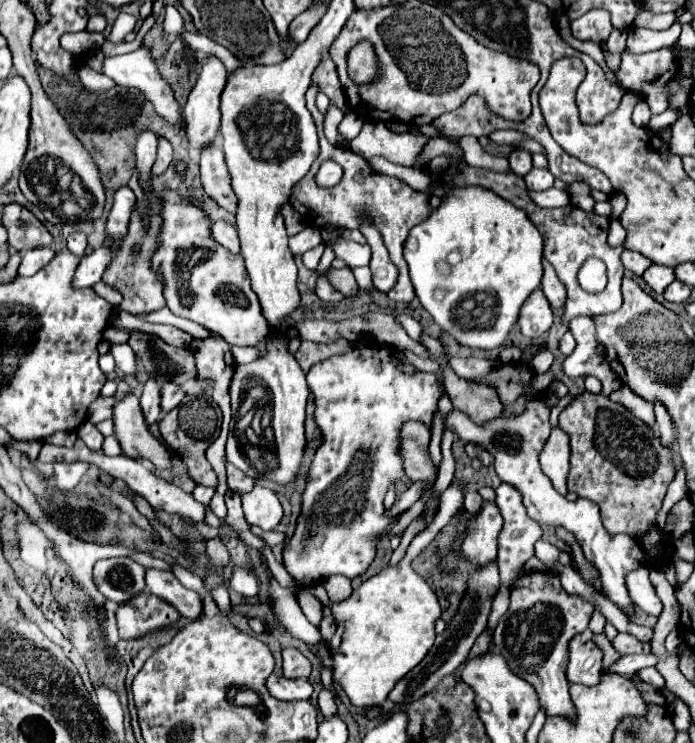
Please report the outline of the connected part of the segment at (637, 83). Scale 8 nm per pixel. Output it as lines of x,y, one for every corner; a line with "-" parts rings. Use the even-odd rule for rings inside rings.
658,49
658,51
652,51
652,53
644,53
644,55
624,53
622,55
622,65
620,65
618,71
612,72
620,79
624,89
628,89
632,93
638,93
646,99
652,115
664,113
668,109
666,83
678,75
678,61
676,61
672,49

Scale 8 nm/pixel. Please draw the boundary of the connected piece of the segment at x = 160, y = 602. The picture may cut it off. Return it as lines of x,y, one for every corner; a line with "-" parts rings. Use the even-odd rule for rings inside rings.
138,593
130,601
118,605
116,623
122,639
142,637
162,625
170,625
180,619
180,613
164,599
152,593

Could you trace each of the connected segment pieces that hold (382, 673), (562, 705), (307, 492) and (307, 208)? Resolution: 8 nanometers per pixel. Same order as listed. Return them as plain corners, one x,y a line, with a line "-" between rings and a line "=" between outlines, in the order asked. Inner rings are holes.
450,485
440,497
438,519
428,531
422,531
412,539
406,557
396,567
386,567
378,575
364,581
344,603
330,603
322,585
308,587
334,611
336,631
328,643
334,663
332,679
344,689
354,707
372,707
384,703
394,685
430,651
436,637
434,621
440,617
440,605
428,583
412,571
410,561
418,557
418,553
438,535
438,531
448,525
450,517
462,509
462,501
462,485
=
532,571
516,581
520,583
510,589
510,607
494,629
494,647
504,655
508,667
518,677
532,683
546,717
566,717
574,721
576,707
570,699
568,679
564,675
564,663
568,663
566,651
572,635
588,627
594,607
584,603
584,599
568,595
556,573
=
362,337
358,343
354,343
354,351
350,351
348,355
340,355
340,357
328,359
328,361
324,361
324,363
318,363
318,365
314,365
314,367
310,369
310,373
306,375
308,385
310,385
314,397
316,397
316,411
314,411
314,415
316,415
316,423
318,423
318,427
320,427
320,431
322,431
322,445
316,449
316,455
312,457
312,465
310,465
308,475
306,475
306,487
304,487
304,491
302,491
302,509
300,509
300,515
298,515
298,521
296,521
294,535
292,535
292,539
290,539
290,541
284,545
284,549
282,549
282,565
284,565
284,569
290,573
290,577
294,579
294,583
296,583
298,587
316,585
316,583
320,583
320,581
324,581
324,579
328,579
330,575
336,575
336,573
346,575
346,577
350,577
350,579
362,575
362,573
370,567
370,563
374,561
374,557
376,557
376,543
378,543
378,537
380,537
380,535
388,529
388,525
392,525
392,521
394,521
392,517
386,517
386,507
384,507
382,499
384,499
384,491
388,489
390,481
392,481
392,479
402,479
402,475
404,475
402,463
400,463
400,457
398,457
398,431
400,431
402,423
404,423
404,421
410,421
410,419
422,421
422,423
426,423
426,425
432,423
432,413
436,411
436,405
438,405
440,387
438,387
438,381
436,381
436,377
434,377
432,373
426,375
426,373
418,371
414,377
406,377
402,371
398,371
398,369
394,367
394,363
392,363
392,353
394,353
394,351
392,351
390,347
376,343
372,337
=
312,83
310,89
306,91
306,103
308,103
308,111
312,113
314,117
314,123
318,127
318,137
320,137
320,155
318,159
314,161
314,165
310,167
308,175
294,187
294,193
292,193
292,199
290,203
296,207
296,211
302,215
302,219
306,223
314,223
314,225
332,225
332,227
338,227
338,229
360,229
362,223
370,223
374,225
380,235
382,235
382,241
390,253
390,259
392,263
396,263
400,267
400,279
396,283
396,287
392,287
392,291
388,291
388,297
396,303
410,303
414,299
414,289
412,289
412,283
408,279
408,269
404,267
404,259
402,259
402,245
404,245
404,239
408,237
410,229
416,225
416,223
422,223
428,215
430,215
430,207
428,207
428,195
426,193
418,193
414,191
410,185
406,185
404,181
396,179
396,177
390,177
390,175
384,175
384,173
378,173
372,169
372,165
360,157
360,155
354,155
350,149
344,149
344,147
338,147
338,145
332,145
326,137
324,137
324,131
322,131
322,121
324,121
324,115
316,109
314,101
316,101
316,95
318,95
318,85
-
326,159
332,159
336,161
342,169
344,169
344,177
338,185
334,187
320,187
316,183
316,173
318,173
318,167
322,161

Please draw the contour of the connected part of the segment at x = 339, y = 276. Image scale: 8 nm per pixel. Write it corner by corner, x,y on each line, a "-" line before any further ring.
330,267
330,269
326,269
322,275
328,277
330,285
332,285
336,291
340,291
342,295
346,295
346,297
356,295
358,285
356,285
356,279
354,279
354,273
352,273
350,267
342,267
342,269
332,269
332,267

